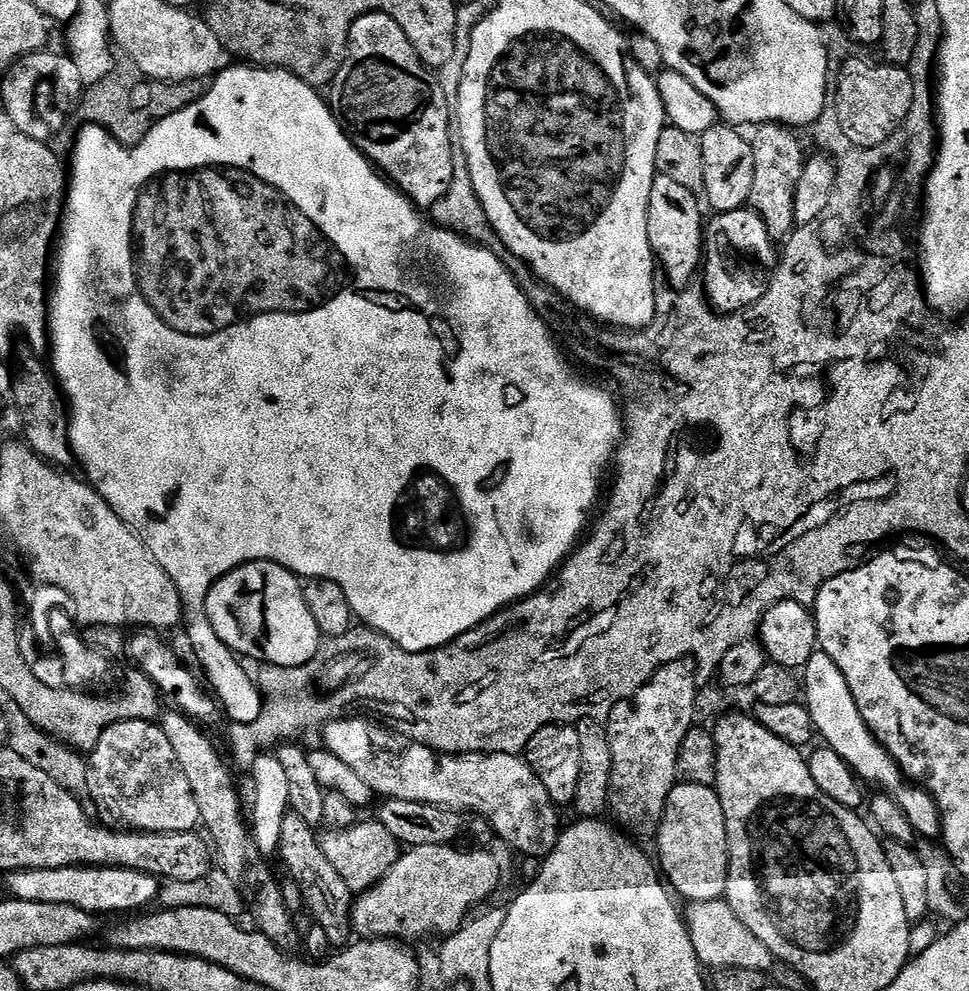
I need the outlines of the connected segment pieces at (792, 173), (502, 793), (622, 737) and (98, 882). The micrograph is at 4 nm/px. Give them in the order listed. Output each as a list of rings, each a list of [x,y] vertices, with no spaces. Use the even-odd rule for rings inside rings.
[[[762,124],[751,137],[754,150],[754,186],[750,186],[748,204],[758,213],[770,238],[774,242],[784,242],[797,229],[795,220],[795,191],[802,178],[806,153],[793,129],[782,124]]]
[[[342,719],[323,725],[323,747],[342,758],[377,797],[450,808],[461,814],[473,812],[510,847],[517,848],[521,857],[549,856],[560,841],[562,823],[556,813],[559,812],[557,805],[553,804],[550,794],[546,794],[546,786],[542,786],[527,759],[493,752],[446,756],[425,744],[414,743],[409,743],[405,752],[395,752],[380,744],[379,723],[371,719]]]
[[[688,660],[670,662],[659,668],[632,695],[632,699],[623,700],[614,705],[612,713],[606,717],[610,754],[612,755],[612,777],[610,778],[610,798],[608,799],[610,812],[611,815],[616,815],[615,823],[633,837],[648,836],[648,838],[652,838],[660,830],[668,796],[678,783],[676,775],[678,750],[682,746],[682,738],[686,738],[686,734],[694,726],[694,704],[698,691],[696,680],[698,681],[697,669]]]
[[[81,866],[58,870],[22,870],[7,873],[6,880],[8,880],[7,895],[11,899],[78,906],[78,910],[86,910],[93,914],[101,914],[100,912],[136,914],[155,905],[162,891],[161,881],[157,877],[129,868]]]

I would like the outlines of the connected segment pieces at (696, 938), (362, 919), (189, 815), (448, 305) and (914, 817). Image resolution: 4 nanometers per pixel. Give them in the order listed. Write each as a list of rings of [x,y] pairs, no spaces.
[[[721,898],[704,903],[689,903],[686,908],[686,923],[690,942],[694,942],[694,954],[698,954],[701,965],[705,969],[715,970],[729,968],[730,966],[742,966],[746,970],[758,970],[767,973],[773,967],[774,957],[742,922],[738,922],[738,914],[730,910],[728,901]]]
[[[418,846],[417,848],[408,848],[401,855],[395,866],[382,877],[376,885],[367,892],[361,892],[355,897],[352,906],[352,927],[355,935],[360,938],[383,938],[393,942],[412,942],[408,940],[420,940],[423,936],[428,936],[431,932],[444,932],[443,934],[451,934],[458,930],[458,926],[464,921],[464,917],[472,911],[473,908],[483,905],[484,900],[496,887],[500,884],[500,868],[496,865],[496,860],[488,852],[459,852],[456,846]]]
[[[119,720],[104,731],[102,738],[98,738],[98,746],[88,766],[88,795],[90,804],[96,807],[99,823],[106,828],[115,828],[117,832],[178,834],[196,832],[201,827],[190,781],[182,766],[178,766],[178,758],[159,723],[151,720]]]
[[[244,62],[237,65],[237,68],[228,66],[224,71],[217,72],[204,95],[190,107],[158,122],[158,126],[150,130],[143,147],[119,144],[105,128],[99,128],[97,124],[84,124],[84,136],[76,140],[72,164],[70,160],[70,183],[58,233],[58,247],[54,252],[54,283],[48,302],[48,334],[52,352],[50,368],[60,392],[66,397],[67,407],[72,407],[67,423],[68,441],[75,463],[84,467],[83,475],[87,483],[96,489],[96,493],[111,506],[114,514],[122,518],[122,522],[136,531],[150,554],[154,554],[158,566],[162,566],[166,574],[172,577],[174,586],[180,591],[181,604],[204,604],[205,595],[225,574],[255,560],[265,560],[290,570],[295,576],[308,580],[329,580],[342,586],[342,594],[346,594],[346,602],[350,602],[353,617],[361,625],[382,633],[397,648],[407,652],[429,652],[443,648],[451,640],[457,640],[517,600],[531,596],[544,587],[553,573],[572,555],[589,527],[592,507],[600,496],[600,479],[607,468],[609,471],[616,449],[620,447],[622,408],[620,412],[615,398],[602,385],[583,380],[572,369],[573,361],[562,351],[549,325],[532,309],[526,294],[522,294],[518,282],[514,282],[510,270],[498,262],[496,255],[490,249],[479,248],[452,229],[441,228],[426,218],[421,209],[401,194],[399,188],[389,183],[354,147],[332,115],[325,97],[323,100],[317,89],[280,68],[257,68]]]
[[[818,650],[802,670],[802,700],[808,709],[813,729],[818,733],[819,739],[821,736],[824,739],[821,741],[827,747],[832,748],[834,754],[842,757],[865,785],[877,784],[880,787],[877,789],[881,793],[891,796],[896,805],[906,814],[906,818],[910,818],[910,826],[914,826],[917,837],[936,838],[941,835],[940,811],[936,805],[936,799],[923,787],[913,786],[909,783],[900,767],[892,761],[892,755],[872,737],[872,731],[866,726],[862,714],[854,702],[854,694],[850,694],[850,686],[846,686],[846,678],[842,678],[842,670],[838,670],[838,666],[834,666],[834,658],[830,658],[825,652]]]

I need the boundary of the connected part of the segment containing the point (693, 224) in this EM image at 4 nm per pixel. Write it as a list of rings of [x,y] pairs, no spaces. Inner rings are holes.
[[[657,175],[650,186],[650,202],[648,203],[648,237],[653,257],[662,269],[671,287],[680,290],[691,285],[697,279],[704,259],[704,230],[706,216],[700,213],[701,201],[697,193],[686,190],[678,182]]]

